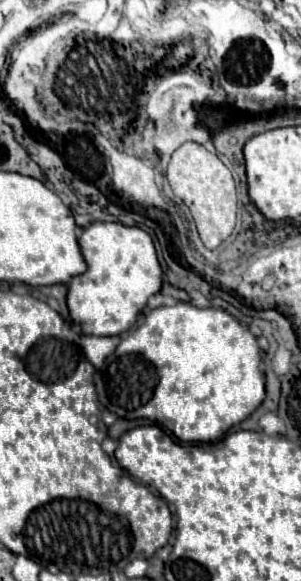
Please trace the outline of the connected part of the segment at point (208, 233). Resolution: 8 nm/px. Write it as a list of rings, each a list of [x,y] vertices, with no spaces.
[[[188,142],[172,154],[168,164],[168,182],[174,196],[188,206],[202,244],[208,250],[218,248],[234,232],[236,226],[236,188],[230,170],[216,154],[210,154],[204,146]]]

